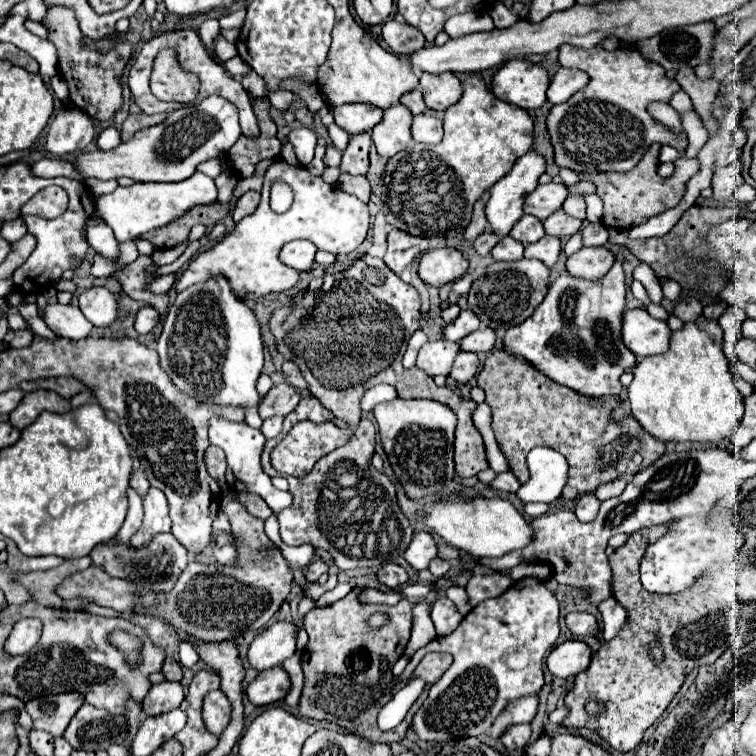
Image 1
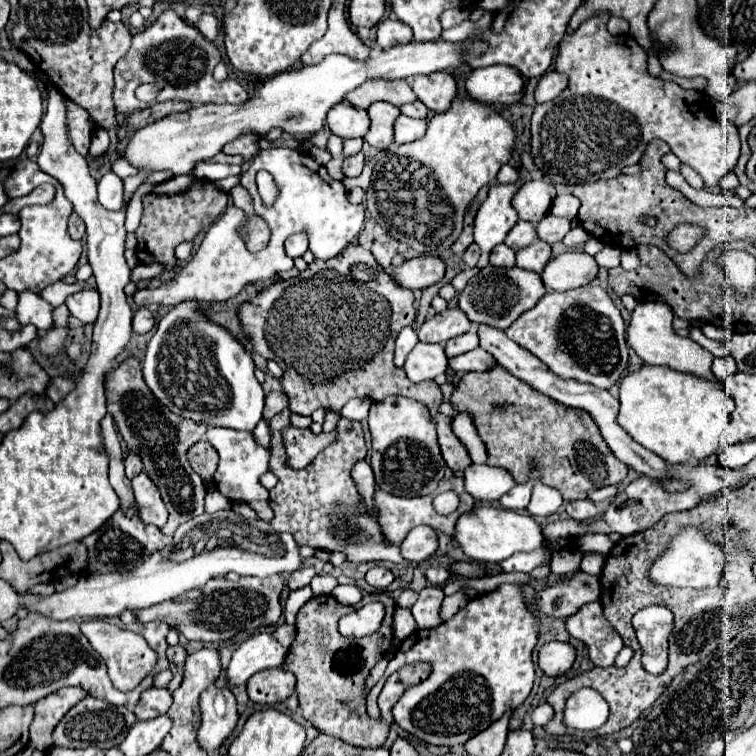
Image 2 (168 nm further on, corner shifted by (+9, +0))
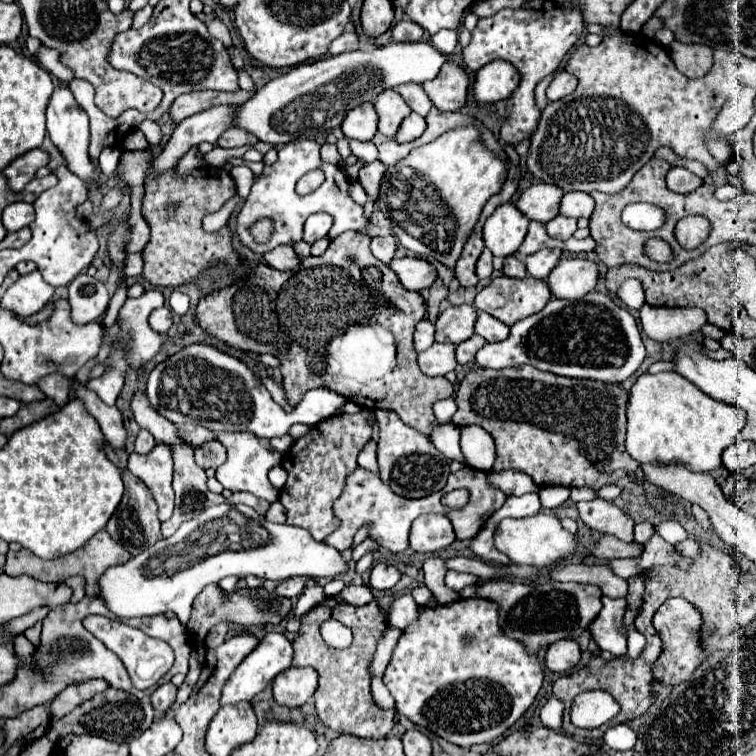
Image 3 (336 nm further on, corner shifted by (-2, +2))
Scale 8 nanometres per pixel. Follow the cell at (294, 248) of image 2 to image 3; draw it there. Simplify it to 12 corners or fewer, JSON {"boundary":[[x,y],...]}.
{"boundary":[[323,212],[305,222],[303,240],[309,244],[331,230],[333,218]]}

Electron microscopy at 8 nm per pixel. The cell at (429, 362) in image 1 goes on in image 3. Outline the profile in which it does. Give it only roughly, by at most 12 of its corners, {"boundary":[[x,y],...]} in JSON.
{"boundary":[[435,342],[419,354],[421,372],[445,376],[457,366],[455,346]]}

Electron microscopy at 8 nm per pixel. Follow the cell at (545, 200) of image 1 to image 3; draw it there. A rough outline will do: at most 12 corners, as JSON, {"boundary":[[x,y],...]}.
{"boundary":[[543,182],[519,196],[529,220],[547,224],[559,214],[563,190]]}

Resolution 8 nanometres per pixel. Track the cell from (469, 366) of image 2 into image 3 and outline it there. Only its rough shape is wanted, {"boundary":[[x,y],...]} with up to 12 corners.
{"boundary":[[601,292],[551,298],[477,352],[483,368],[627,380],[645,346]]}

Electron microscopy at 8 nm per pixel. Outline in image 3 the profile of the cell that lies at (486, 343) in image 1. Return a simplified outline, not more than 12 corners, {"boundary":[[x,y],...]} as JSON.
{"boundary":[[477,334],[457,344],[457,362],[473,362],[485,340]]}

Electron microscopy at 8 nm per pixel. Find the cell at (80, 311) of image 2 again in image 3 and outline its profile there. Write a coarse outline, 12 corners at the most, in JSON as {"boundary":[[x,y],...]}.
{"boundary":[[79,274],[69,284],[71,320],[99,320],[109,304],[103,282]]}

